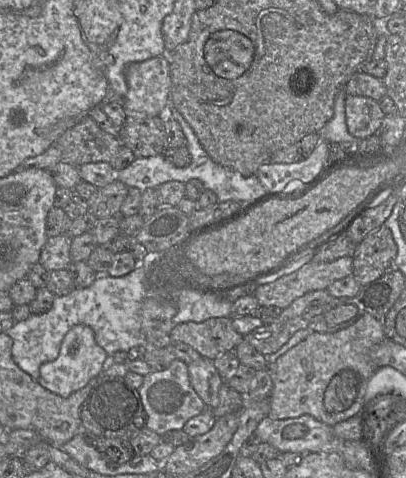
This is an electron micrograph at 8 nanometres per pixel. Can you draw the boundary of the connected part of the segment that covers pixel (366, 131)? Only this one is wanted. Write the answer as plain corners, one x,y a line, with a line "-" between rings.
346,95
346,125
358,140
375,134
385,117
378,101
366,96

